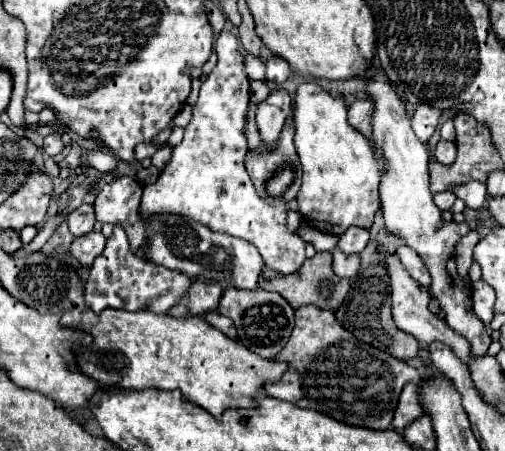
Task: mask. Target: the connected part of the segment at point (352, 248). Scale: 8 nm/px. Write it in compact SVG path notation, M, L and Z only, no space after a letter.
M352 226L348 228L342 236L340 236L340 242L338 242L338 248L346 254L360 254L364 250L364 246L368 244L368 230L364 228L358 228L358 226Z

